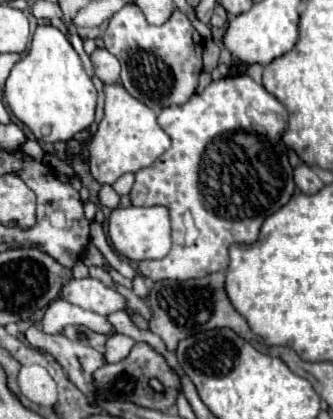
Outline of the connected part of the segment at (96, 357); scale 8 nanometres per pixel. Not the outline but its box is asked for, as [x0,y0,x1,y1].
[26,328,106,398]

